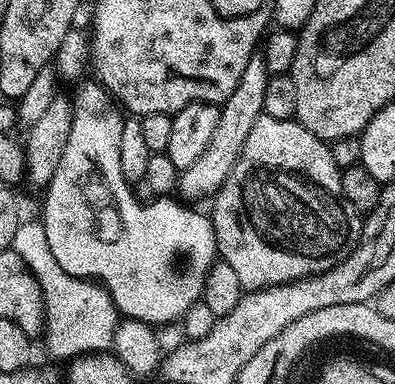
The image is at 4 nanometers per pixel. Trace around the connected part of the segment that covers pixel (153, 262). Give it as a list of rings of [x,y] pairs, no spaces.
[[[96,81],[85,83],[77,91],[77,96],[71,99],[71,112],[73,120],[71,121],[71,133],[67,137],[67,143],[63,149],[63,157],[59,161],[59,165],[55,169],[55,177],[49,183],[45,195],[45,216],[43,222],[45,224],[45,232],[47,233],[47,245],[51,245],[51,253],[55,257],[55,261],[59,261],[59,265],[63,265],[63,269],[67,273],[71,273],[80,279],[91,279],[101,284],[113,298],[114,305],[117,306],[118,312],[128,319],[138,319],[150,325],[158,325],[157,323],[169,323],[172,319],[180,320],[185,315],[191,304],[200,300],[203,295],[205,274],[209,271],[209,266],[217,258],[217,242],[214,239],[213,226],[208,214],[200,215],[197,211],[192,211],[192,206],[181,205],[177,211],[177,215],[165,215],[164,202],[153,201],[150,207],[144,207],[139,200],[133,196],[134,188],[123,177],[123,173],[119,170],[119,137],[123,137],[123,111],[115,102],[112,95]]]

